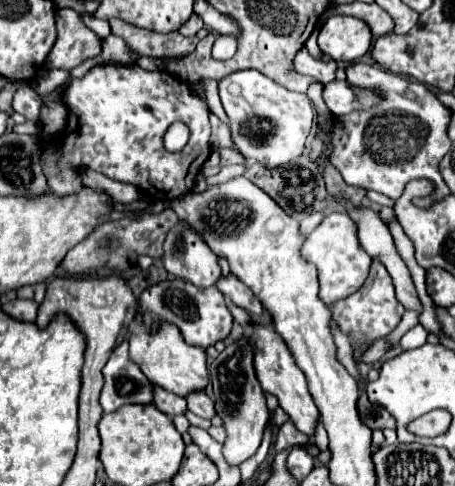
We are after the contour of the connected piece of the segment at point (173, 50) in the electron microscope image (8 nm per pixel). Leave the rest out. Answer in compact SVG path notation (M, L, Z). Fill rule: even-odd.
M118 18L110 20L110 28L116 36L124 38L126 44L136 50L142 56L152 56L152 58L180 58L196 50L198 38L186 38L180 32L170 32L170 34L158 34L152 30L144 30L138 26L130 26Z

